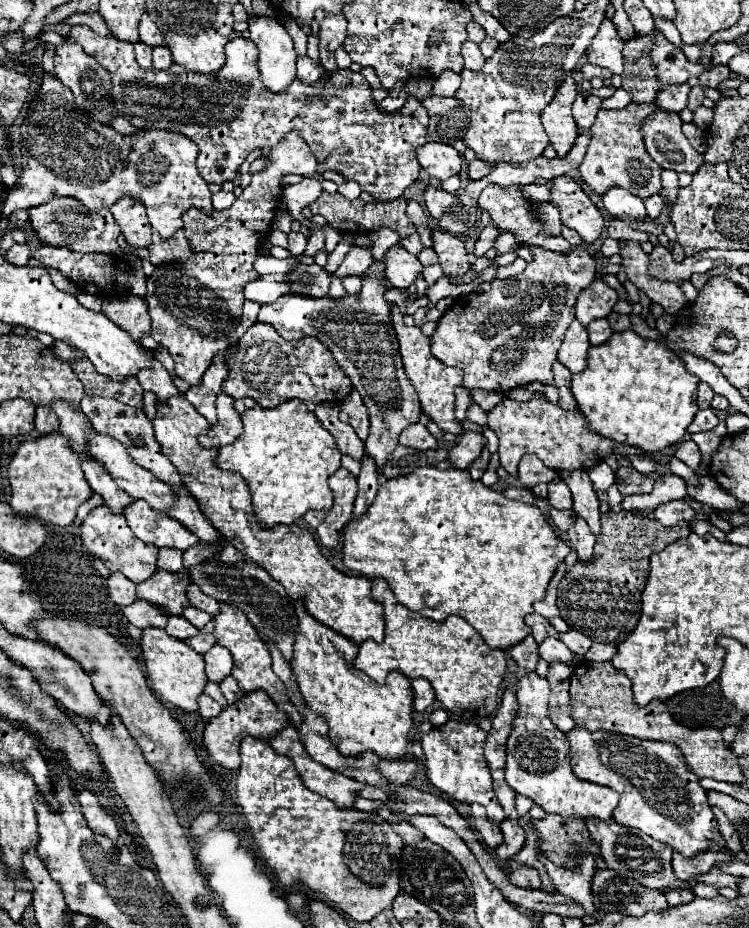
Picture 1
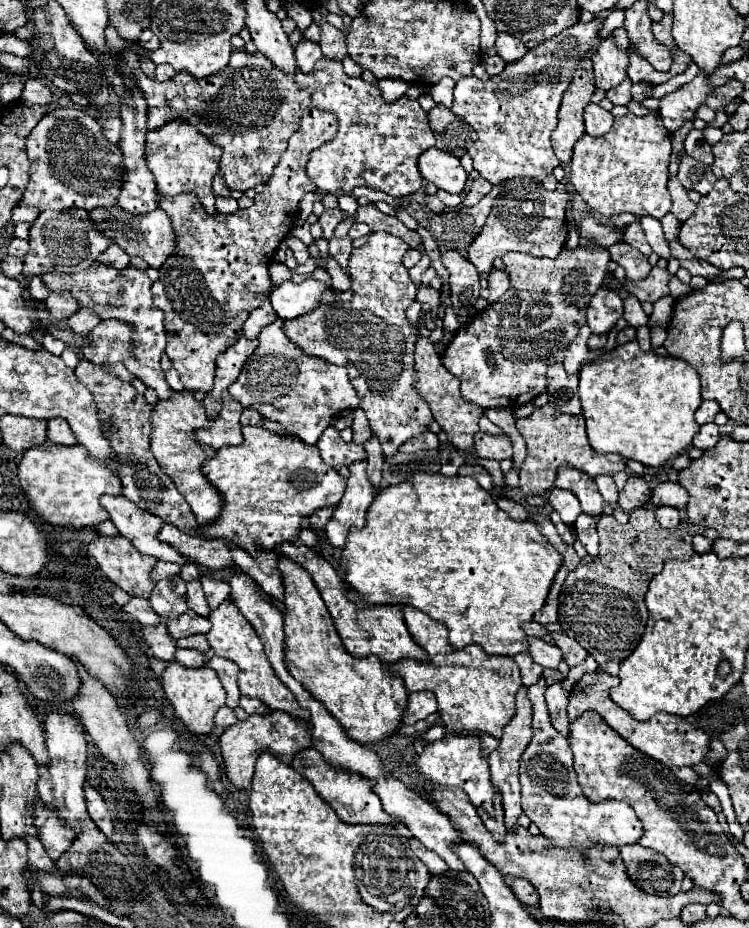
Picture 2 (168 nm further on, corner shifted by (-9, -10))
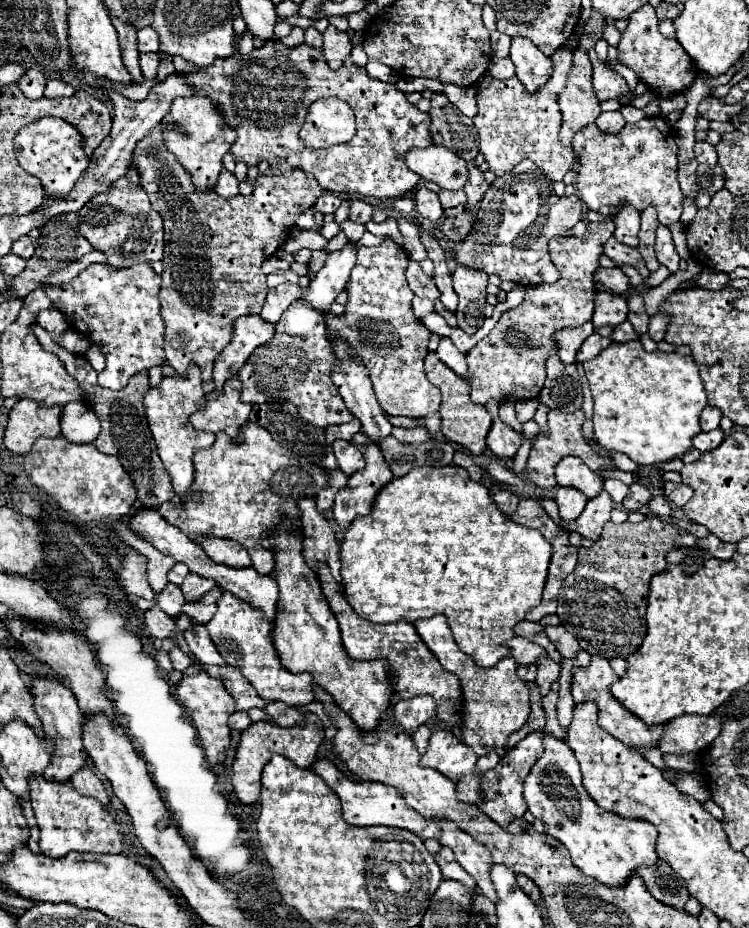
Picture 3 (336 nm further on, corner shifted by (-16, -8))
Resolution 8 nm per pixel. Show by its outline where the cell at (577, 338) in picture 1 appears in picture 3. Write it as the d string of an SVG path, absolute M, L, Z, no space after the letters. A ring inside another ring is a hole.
M586 322L578 328L564 328L564 330L556 330L554 332L554 340L558 340L558 358L564 364L574 364L576 360L576 350L580 348L580 344L594 332L592 322Z

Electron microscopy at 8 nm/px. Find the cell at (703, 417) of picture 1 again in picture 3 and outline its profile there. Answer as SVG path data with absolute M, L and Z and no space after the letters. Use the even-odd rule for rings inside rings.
M716 428L712 432L700 432L700 434L696 434L692 438L692 446L696 450L700 450L700 452L710 452L710 450L718 448L722 444L722 440L724 440L724 432L720 428Z

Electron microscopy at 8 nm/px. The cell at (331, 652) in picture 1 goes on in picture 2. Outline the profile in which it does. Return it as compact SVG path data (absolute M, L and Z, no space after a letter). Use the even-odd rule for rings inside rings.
M279 560L279 570L285 584L285 664L295 680L299 680L307 692L323 702L323 706L339 720L345 734L359 744L379 744L391 738L403 720L409 692L403 678L387 672L385 664L377 656L355 658L351 656L335 626L325 602L309 578L309 574L291 560Z

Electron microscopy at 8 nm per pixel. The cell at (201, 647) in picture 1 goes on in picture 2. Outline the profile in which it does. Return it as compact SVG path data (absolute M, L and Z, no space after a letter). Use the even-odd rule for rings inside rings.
M177 650L175 654L175 660L181 662L183 666L189 666L189 668L199 668L199 666L205 666L205 654L203 652L197 652L197 650Z

